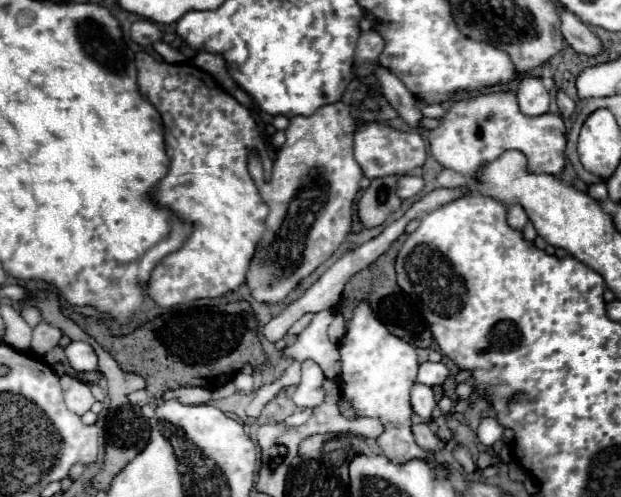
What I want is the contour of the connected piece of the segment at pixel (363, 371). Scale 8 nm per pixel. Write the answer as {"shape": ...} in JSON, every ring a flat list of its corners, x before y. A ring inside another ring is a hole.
{"shape":[[361,302,353,320,349,322,347,336,343,338,343,372,341,372,341,392,351,400,357,416,375,416,385,424,385,432,377,438,377,446,391,462,407,462,411,458,433,460,433,454,421,450,411,434,411,402,409,392,417,378,417,352,411,344,393,336,385,324,381,324,367,302]]}

